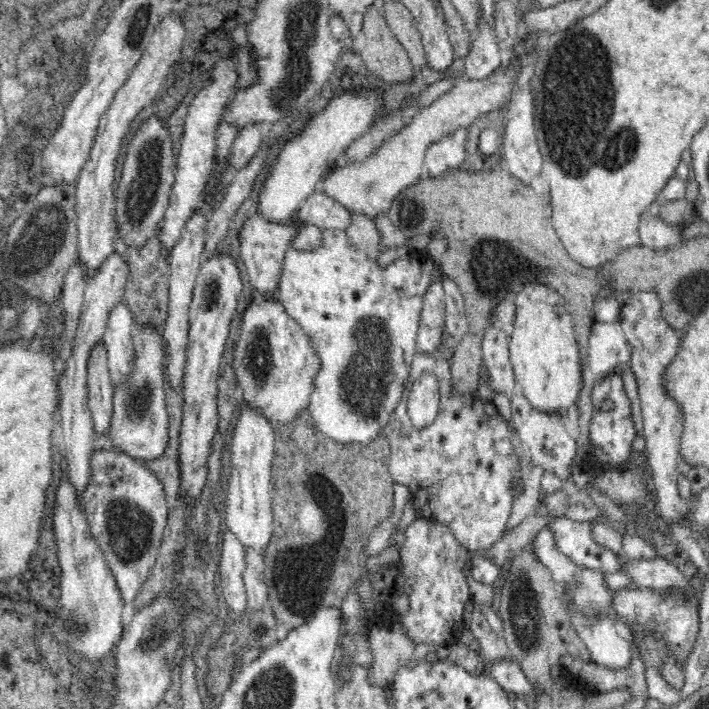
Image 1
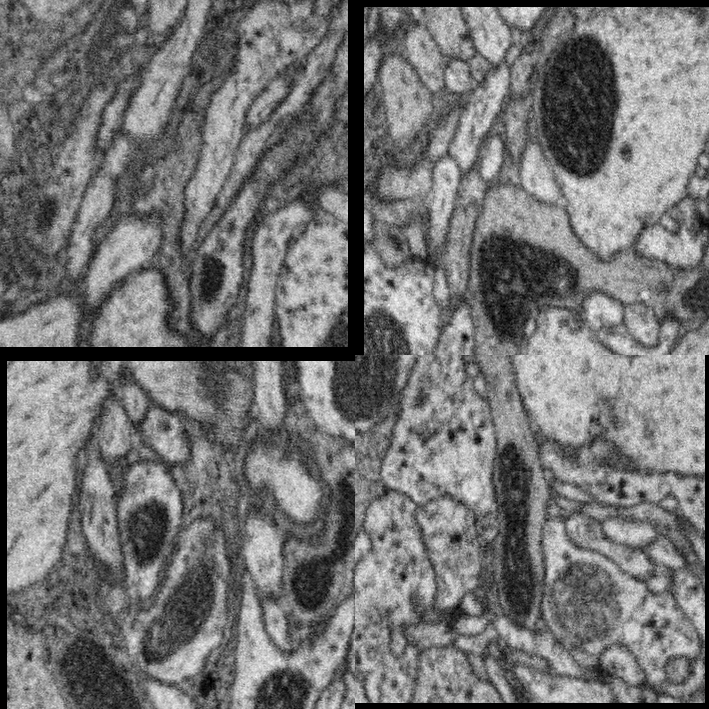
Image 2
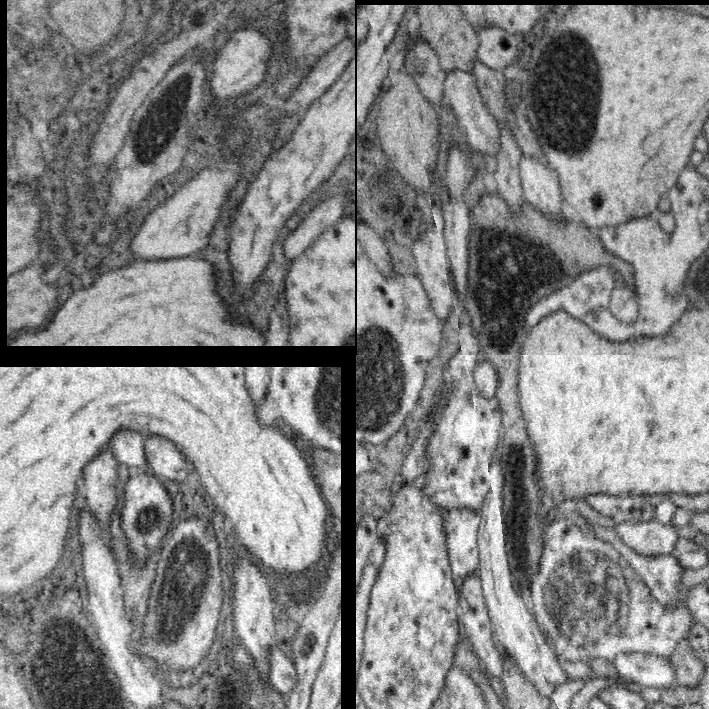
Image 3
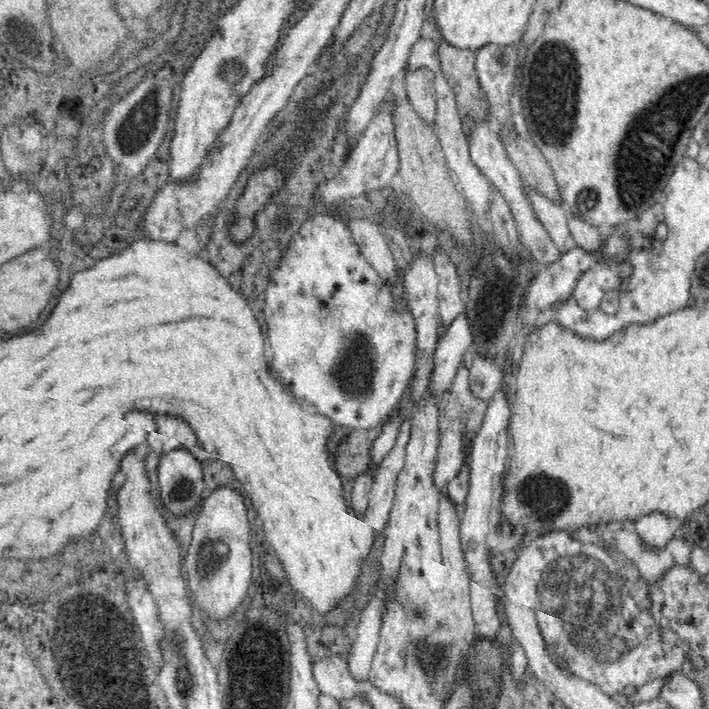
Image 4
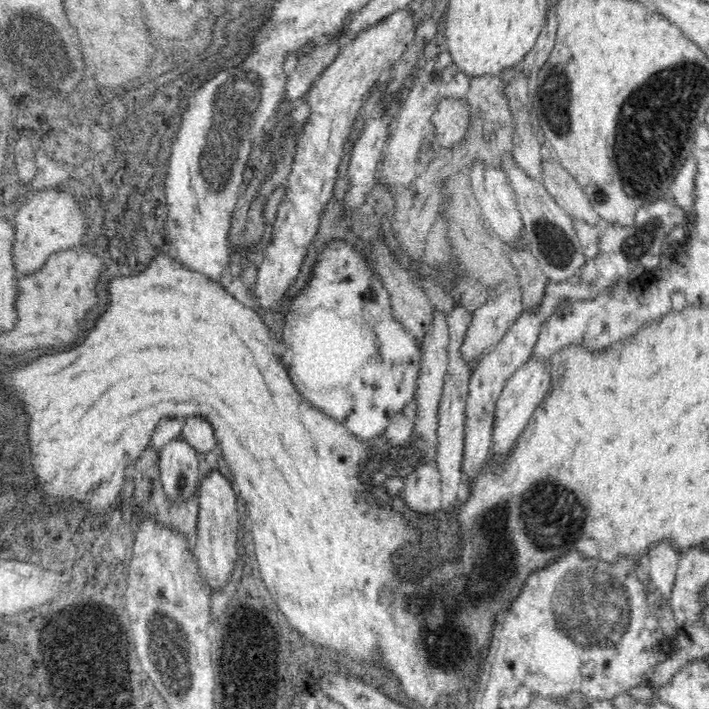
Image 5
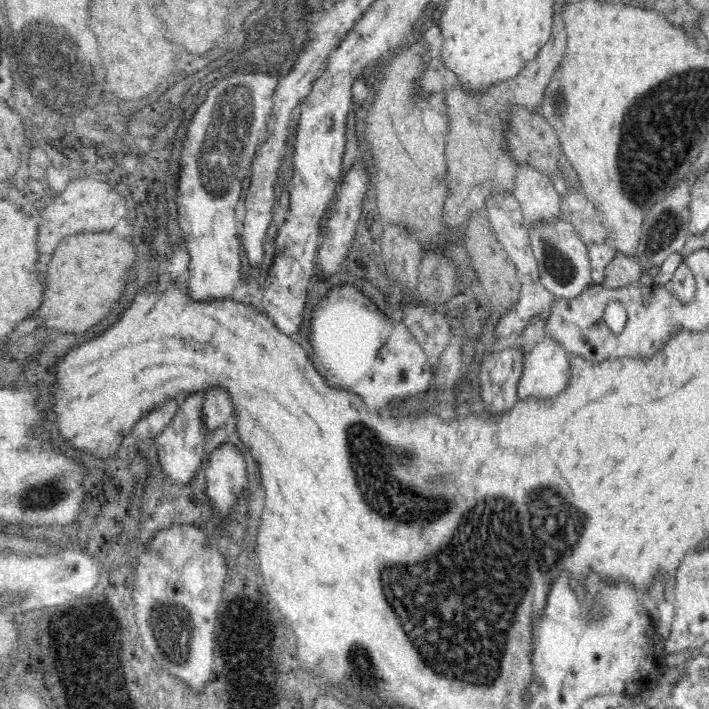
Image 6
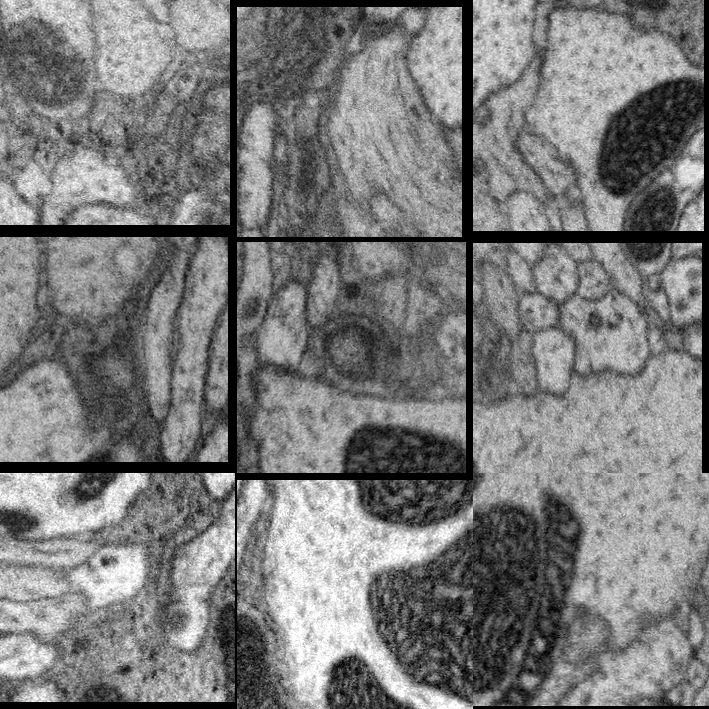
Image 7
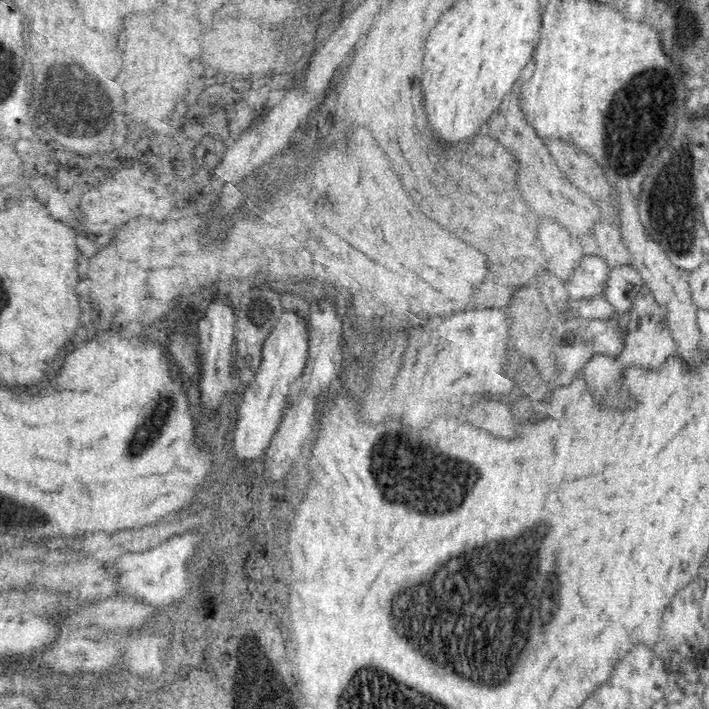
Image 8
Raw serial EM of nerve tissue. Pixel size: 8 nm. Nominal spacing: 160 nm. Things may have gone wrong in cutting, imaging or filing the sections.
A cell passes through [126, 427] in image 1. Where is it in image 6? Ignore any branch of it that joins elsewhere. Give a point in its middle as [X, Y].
[217, 410]

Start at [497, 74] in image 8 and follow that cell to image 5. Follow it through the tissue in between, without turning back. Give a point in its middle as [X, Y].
[499, 6]

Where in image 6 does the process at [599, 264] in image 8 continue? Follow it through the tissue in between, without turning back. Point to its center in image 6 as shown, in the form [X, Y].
[564, 268]

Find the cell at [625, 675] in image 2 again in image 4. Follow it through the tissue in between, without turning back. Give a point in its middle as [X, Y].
[680, 692]

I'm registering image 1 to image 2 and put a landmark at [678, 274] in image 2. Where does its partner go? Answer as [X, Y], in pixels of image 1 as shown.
[669, 267]

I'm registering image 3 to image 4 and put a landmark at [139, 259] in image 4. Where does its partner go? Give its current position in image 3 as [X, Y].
[161, 264]

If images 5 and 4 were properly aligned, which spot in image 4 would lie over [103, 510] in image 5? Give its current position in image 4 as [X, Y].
[102, 506]

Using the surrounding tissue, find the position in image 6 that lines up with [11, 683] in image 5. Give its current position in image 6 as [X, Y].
[11, 670]

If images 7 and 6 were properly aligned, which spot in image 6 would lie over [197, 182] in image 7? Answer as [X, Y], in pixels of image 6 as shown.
[207, 192]

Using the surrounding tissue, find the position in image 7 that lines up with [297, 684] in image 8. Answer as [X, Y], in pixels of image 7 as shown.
[287, 682]

